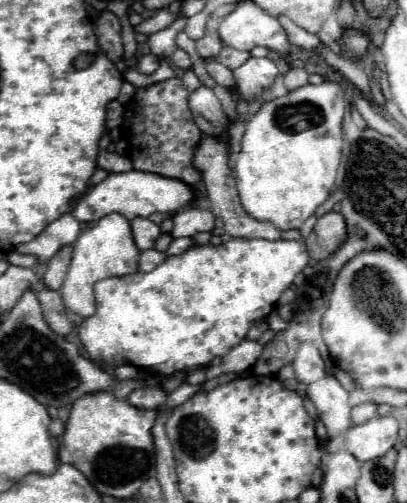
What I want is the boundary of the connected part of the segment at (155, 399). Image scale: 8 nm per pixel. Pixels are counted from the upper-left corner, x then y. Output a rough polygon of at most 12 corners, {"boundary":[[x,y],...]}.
{"boundary":[[160,386],[138,388],[128,396],[136,408],[156,410],[166,404]]}

